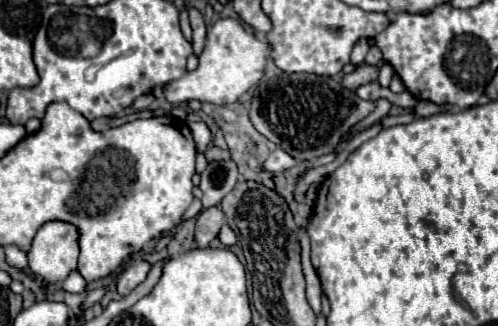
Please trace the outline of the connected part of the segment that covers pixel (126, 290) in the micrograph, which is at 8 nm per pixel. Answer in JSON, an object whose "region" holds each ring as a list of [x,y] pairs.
{"region":[[[138,262],[138,264],[132,264],[130,268],[126,268],[120,278],[118,278],[118,284],[116,284],[116,290],[120,296],[128,296],[140,282],[146,280],[146,274],[150,270],[150,264],[148,262]]]}

